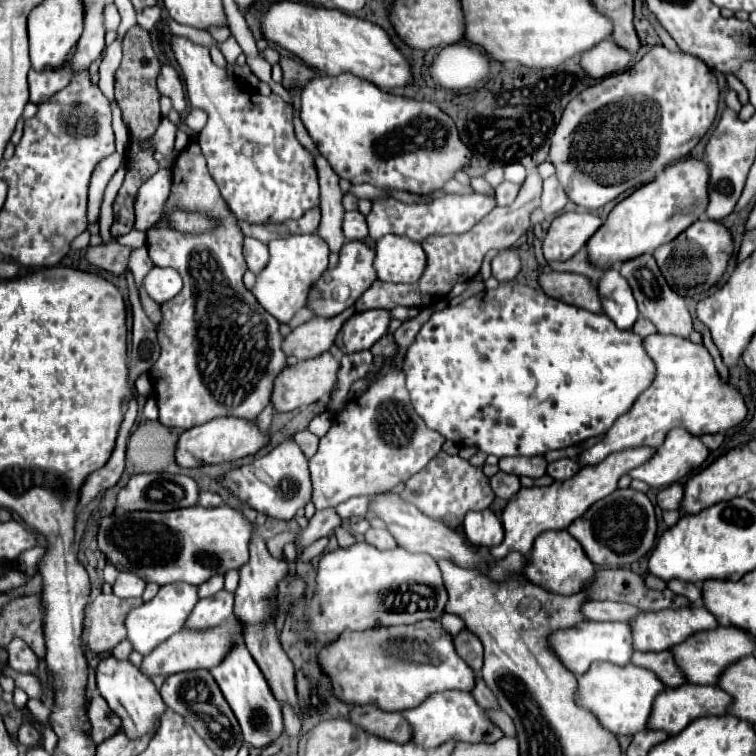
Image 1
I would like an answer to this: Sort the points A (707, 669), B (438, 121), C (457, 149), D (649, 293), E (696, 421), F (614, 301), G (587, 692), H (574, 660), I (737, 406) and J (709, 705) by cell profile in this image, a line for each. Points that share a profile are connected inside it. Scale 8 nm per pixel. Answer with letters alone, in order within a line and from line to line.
A
B C
D
E I
F
G
H
J

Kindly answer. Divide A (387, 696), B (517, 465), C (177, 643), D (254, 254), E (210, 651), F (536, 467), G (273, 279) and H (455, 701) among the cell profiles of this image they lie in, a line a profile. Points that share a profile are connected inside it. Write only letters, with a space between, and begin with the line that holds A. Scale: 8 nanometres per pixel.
A
B F
C E
D
G
H

